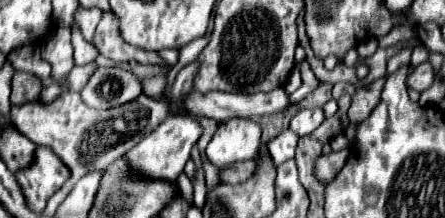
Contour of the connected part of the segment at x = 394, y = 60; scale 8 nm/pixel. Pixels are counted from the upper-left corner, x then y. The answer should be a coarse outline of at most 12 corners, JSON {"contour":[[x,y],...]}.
{"contour":[[413,47],[402,49],[387,63],[387,74],[410,63]]}

